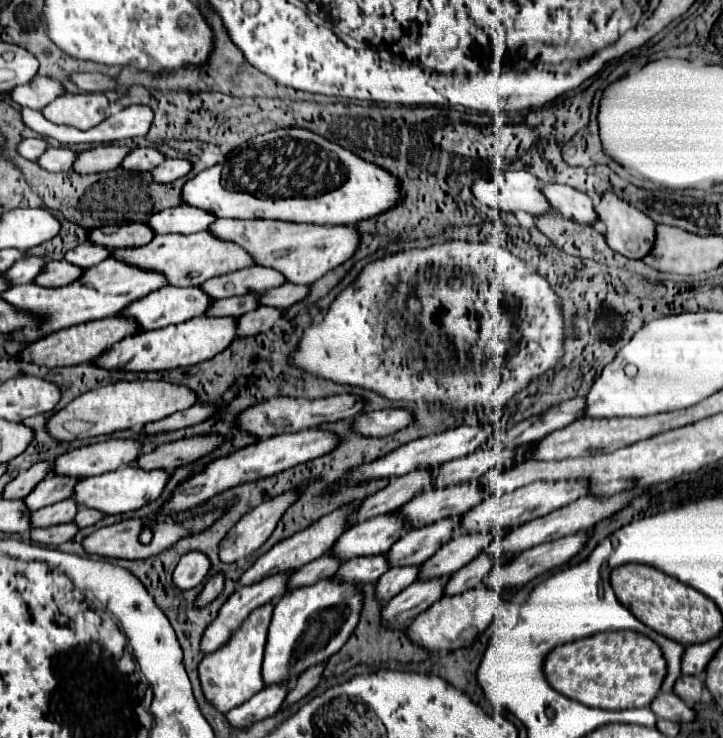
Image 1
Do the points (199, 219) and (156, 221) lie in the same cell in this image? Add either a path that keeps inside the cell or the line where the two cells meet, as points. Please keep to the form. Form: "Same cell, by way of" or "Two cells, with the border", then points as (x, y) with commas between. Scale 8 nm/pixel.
Same cell, by way of (178, 220)

